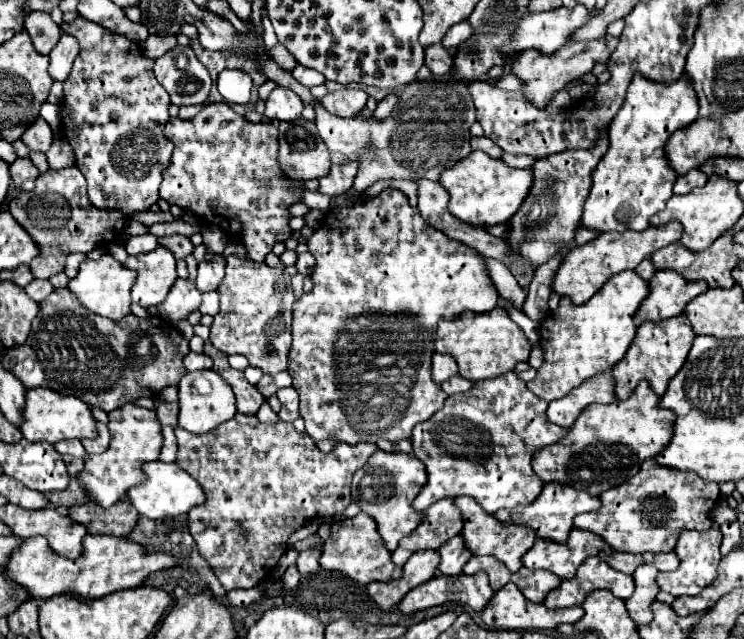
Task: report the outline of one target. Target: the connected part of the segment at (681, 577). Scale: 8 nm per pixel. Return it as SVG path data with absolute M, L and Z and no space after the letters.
M709 528L709 530L701 530L701 532L699 530L683 530L679 534L677 546L675 546L675 554L679 556L681 564L675 572L659 572L657 574L659 588L663 592L673 594L673 596L685 596L685 594L695 596L695 594L699 594L717 576L717 564L721 560L719 544L721 544L721 530L719 528Z

